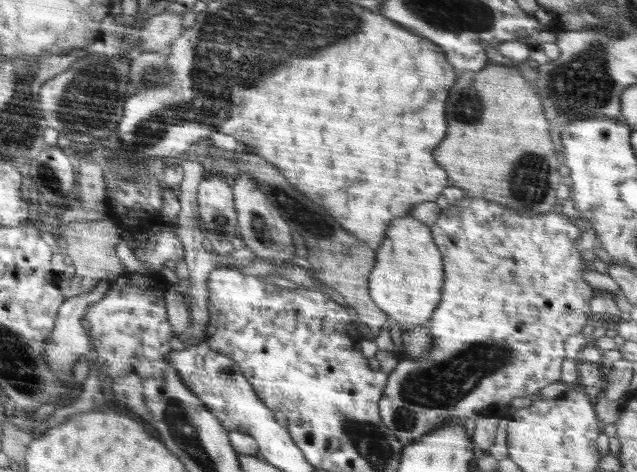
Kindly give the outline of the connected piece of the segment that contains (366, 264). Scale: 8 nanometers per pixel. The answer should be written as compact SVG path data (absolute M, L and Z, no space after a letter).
M240 149L229 153L221 153L221 157L229 160L238 168L239 172L249 173L257 188L265 193L265 196L273 203L280 215L287 221L289 228L299 232L305 240L308 253L308 261L318 280L323 284L338 291L349 307L354 308L359 320L366 324L373 336L377 337L382 326L389 321L387 313L384 313L369 296L368 280L376 263L376 252L365 241L341 228L333 216L329 216L321 206L313 204L309 198L305 198L295 187L289 185L281 170L262 159L257 154L246 154Z

